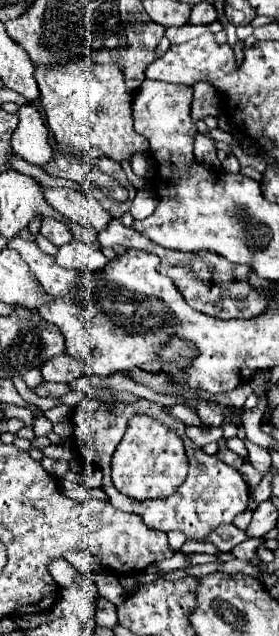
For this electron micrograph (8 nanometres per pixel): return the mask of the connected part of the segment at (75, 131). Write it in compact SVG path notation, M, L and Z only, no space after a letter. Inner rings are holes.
M89 60L59 68L53 66L53 70L41 66L35 70L35 80L39 84L39 102L45 110L47 124L65 154L81 154L87 148L97 148L107 158L123 164L135 154L149 152L149 142L133 130L133 96L125 90L125 80L117 66L93 66Z

